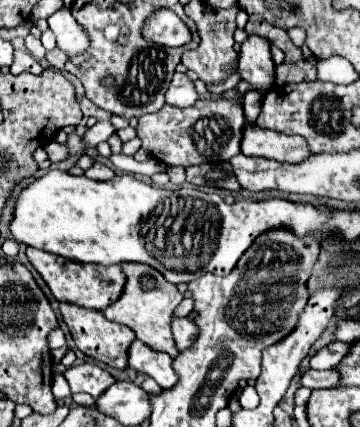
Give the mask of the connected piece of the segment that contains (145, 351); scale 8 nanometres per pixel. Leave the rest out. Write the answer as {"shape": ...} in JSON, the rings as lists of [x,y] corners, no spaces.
{"shape":[[[135,340],[129,348],[129,368],[151,376],[163,390],[173,388],[177,384],[171,356],[147,348],[145,344],[141,344],[141,340]]]}

